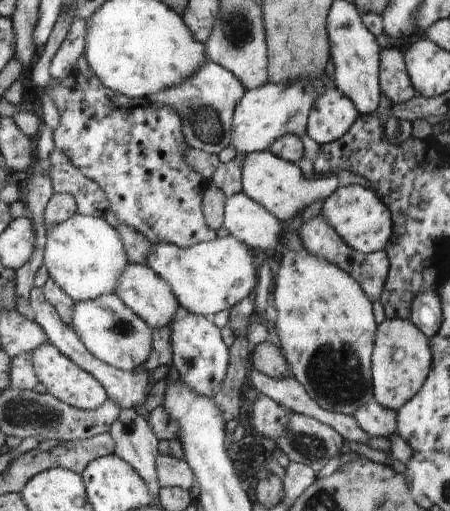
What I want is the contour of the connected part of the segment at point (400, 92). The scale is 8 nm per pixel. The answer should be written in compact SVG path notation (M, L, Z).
M384 48L380 54L380 87L384 96L392 102L411 101L419 94L407 72L406 57L396 48Z

